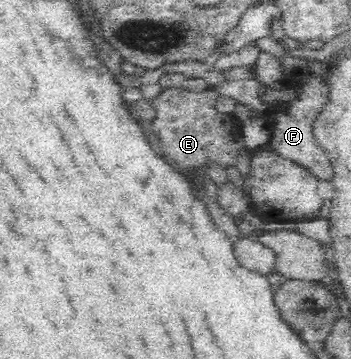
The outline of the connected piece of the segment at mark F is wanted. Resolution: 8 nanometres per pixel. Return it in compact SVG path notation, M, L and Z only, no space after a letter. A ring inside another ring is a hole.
M302 74L301 79L307 79L307 86L298 93L293 101L286 102L278 109L271 106L264 115L270 121L272 140L267 147L281 156L284 160L292 161L296 166L309 171L319 181L332 180L334 173L332 163L324 149L317 143L314 136L314 125L321 110L329 102L329 87L324 77Z

